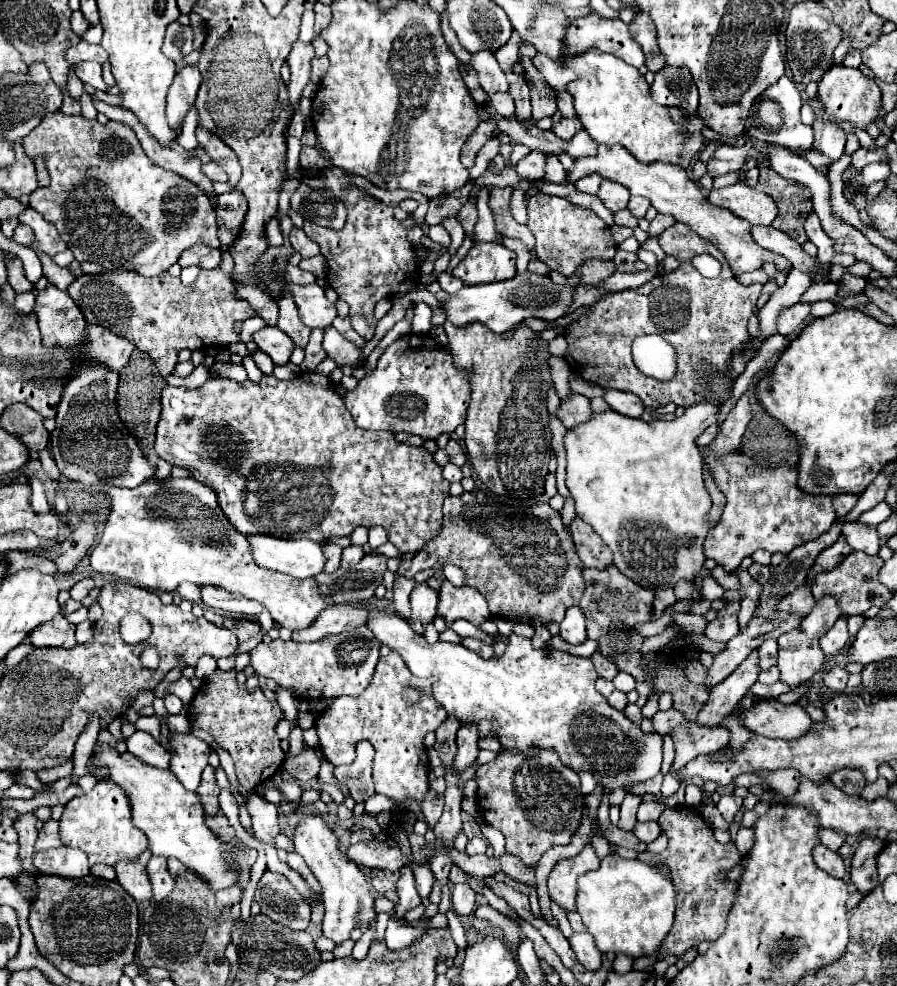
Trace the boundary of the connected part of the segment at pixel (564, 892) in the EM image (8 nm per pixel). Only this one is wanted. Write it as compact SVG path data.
M586 846L578 856L556 864L548 878L550 898L566 912L576 908L576 880L580 874L588 870L596 870L600 866L600 858L594 854L592 846Z

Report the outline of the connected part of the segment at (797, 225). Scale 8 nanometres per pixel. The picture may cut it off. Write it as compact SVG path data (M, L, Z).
M768 160L760 162L760 178L754 188L772 196L778 206L778 216L772 226L794 238L798 244L804 244L808 240L804 232L804 218L812 210L810 190L806 186L800 190L798 182L778 176L768 166Z

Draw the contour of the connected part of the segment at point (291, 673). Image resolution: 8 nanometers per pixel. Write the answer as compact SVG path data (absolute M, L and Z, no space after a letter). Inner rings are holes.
M348 634L328 636L318 642L294 642L294 640L272 640L270 644L260 642L254 650L250 650L250 664L258 672L258 676L272 678L286 690L290 690L296 698L338 698L338 696L358 696L362 694L378 664L378 648L376 640L356 640L348 638Z

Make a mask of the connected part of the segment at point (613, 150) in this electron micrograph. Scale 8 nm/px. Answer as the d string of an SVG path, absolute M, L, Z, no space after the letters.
M598 144L596 156L584 156L580 160L574 160L572 168L566 170L566 180L570 184L576 184L580 178L590 176L590 174L598 174L604 180L618 182L618 184L626 186L630 190L630 194L640 194L640 196L650 198L652 206L660 214L672 214L678 222L692 228L692 232L696 232L700 238L708 240L710 244L716 244L716 248L720 248L720 252L724 252L724 256L726 256L726 260L728 260L734 274L760 270L764 266L764 262L772 262L776 266L776 270L784 272L784 274L788 274L792 270L792 264L784 256L768 252L768 250L760 248L752 240L750 222L746 222L746 220L742 220L738 216L732 216L724 208L718 208L718 206L710 204L704 190L700 190L698 184L692 178L688 178L686 170L682 170L680 166L664 164L664 162L642 164L626 148L620 148L618 144L616 146Z

